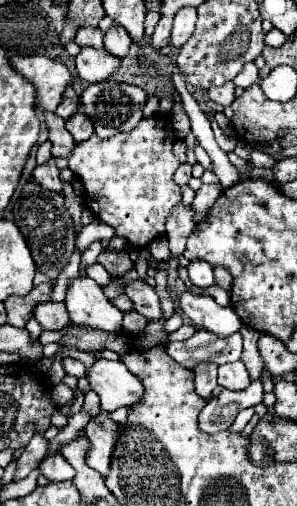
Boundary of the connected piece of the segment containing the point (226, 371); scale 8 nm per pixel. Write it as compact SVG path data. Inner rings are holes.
M235 361L235 363L225 363L219 367L219 385L231 391L241 391L251 383L249 373L243 365L243 361Z

